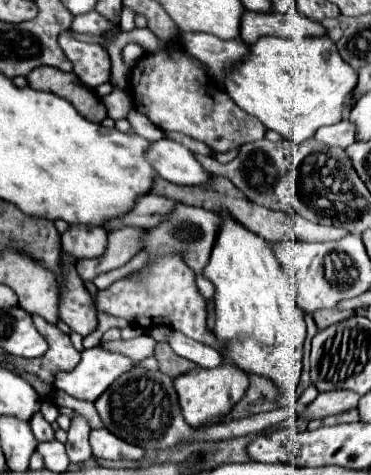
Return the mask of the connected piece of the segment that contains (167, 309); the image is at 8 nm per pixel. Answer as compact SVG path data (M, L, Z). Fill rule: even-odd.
M166 256L160 258L150 270L146 270L140 280L136 278L124 278L114 282L110 288L98 292L98 310L124 318L134 326L144 326L146 322L168 326L174 330L180 330L182 334L203 342L222 352L222 344L216 339L206 324L206 303L203 300L195 283L195 274L184 264L180 256ZM194 306L197 306L194 318Z

